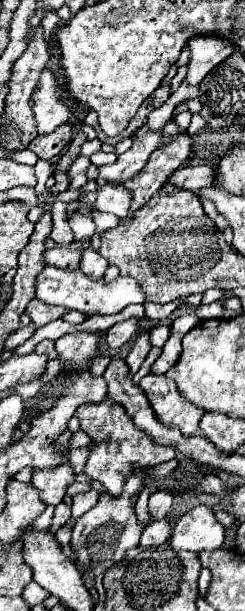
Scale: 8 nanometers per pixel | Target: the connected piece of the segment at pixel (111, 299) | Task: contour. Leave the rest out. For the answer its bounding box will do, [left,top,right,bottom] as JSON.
[36,267,146,315]

